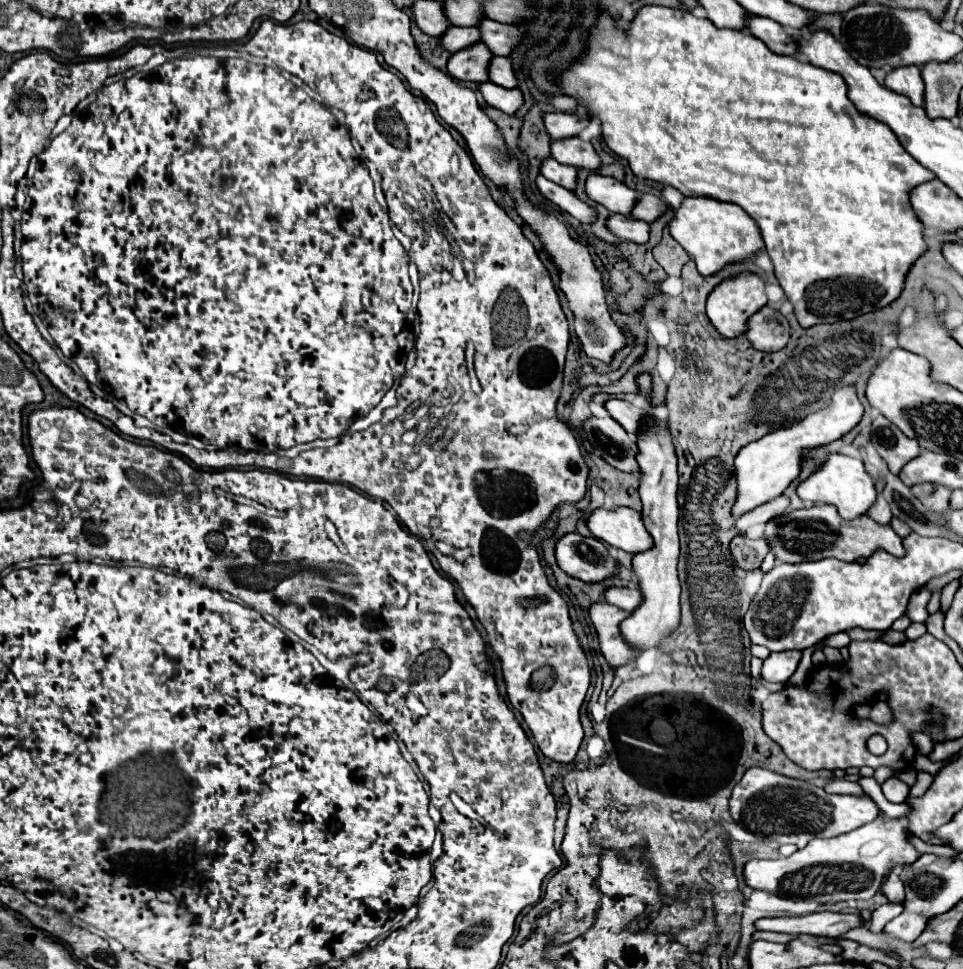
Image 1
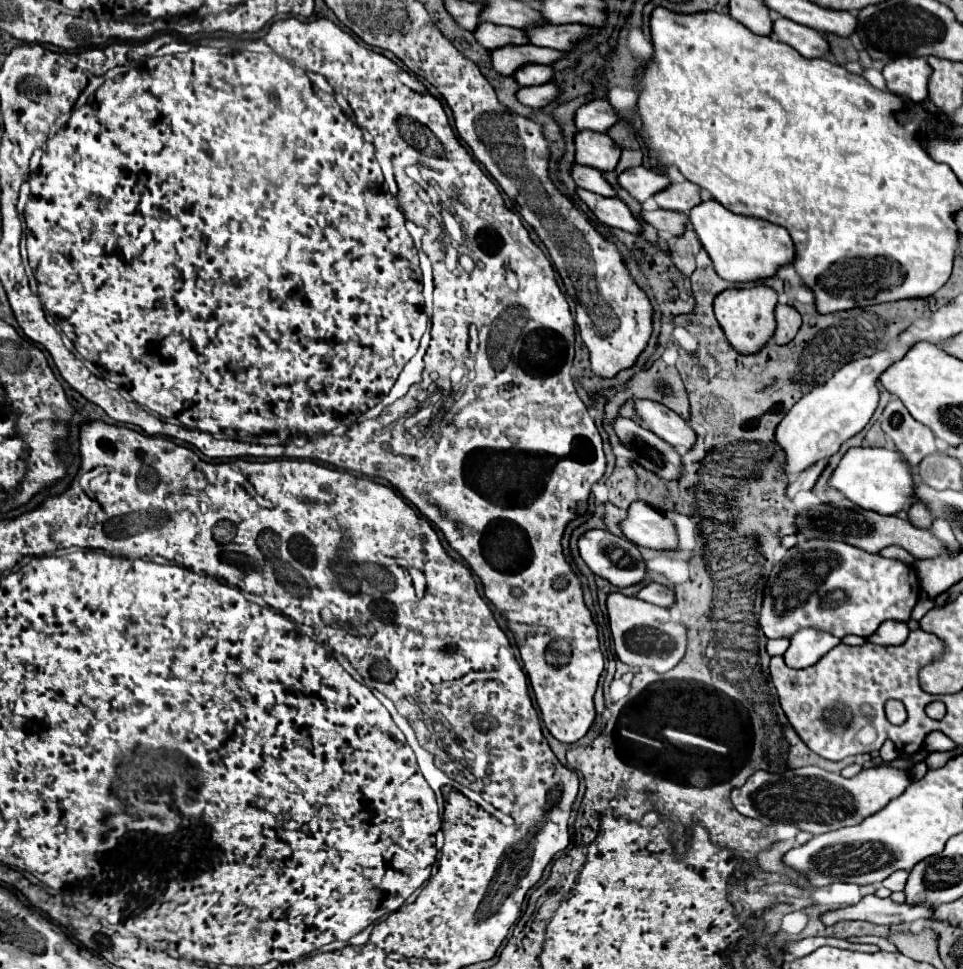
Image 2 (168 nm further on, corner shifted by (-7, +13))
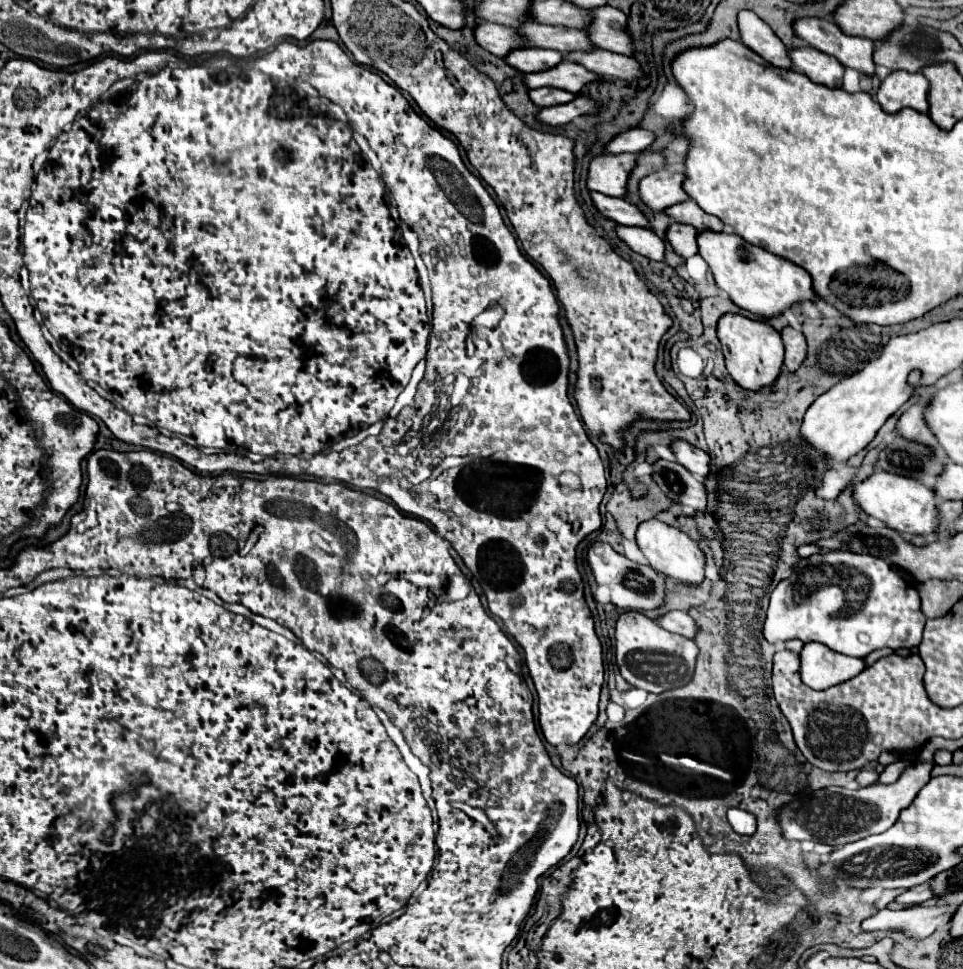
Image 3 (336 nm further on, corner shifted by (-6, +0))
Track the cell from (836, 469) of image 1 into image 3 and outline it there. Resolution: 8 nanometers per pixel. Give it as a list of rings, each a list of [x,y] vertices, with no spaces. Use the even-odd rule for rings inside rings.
[[[874,471],[874,475],[866,477],[864,481],[856,483],[852,489],[852,499],[856,505],[870,517],[880,519],[890,529],[910,535],[926,535],[936,531],[936,497],[934,491],[924,487],[912,477],[888,473],[888,471]]]

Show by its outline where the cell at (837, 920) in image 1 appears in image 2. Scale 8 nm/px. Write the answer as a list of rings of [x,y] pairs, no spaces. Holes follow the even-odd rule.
[[[865,896],[859,904],[843,908],[843,910],[833,910],[823,916],[823,924],[831,926],[839,920],[867,920],[871,924],[903,924],[903,922],[913,922],[919,918],[933,918],[931,906],[907,906],[907,902],[897,904],[891,898],[879,898],[879,896]]]

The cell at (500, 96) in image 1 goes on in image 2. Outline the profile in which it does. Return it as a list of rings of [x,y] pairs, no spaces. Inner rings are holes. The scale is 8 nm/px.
[[[549,82],[549,84],[543,84],[543,86],[531,86],[531,88],[521,88],[517,92],[517,100],[525,106],[531,106],[531,108],[545,108],[549,106],[551,102],[555,102],[559,98],[561,90],[557,84]]]

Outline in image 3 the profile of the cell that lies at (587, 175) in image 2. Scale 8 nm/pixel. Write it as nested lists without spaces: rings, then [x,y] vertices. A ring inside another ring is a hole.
[[[590,191],[590,197],[592,197],[596,209],[604,217],[608,217],[616,223],[622,223],[622,225],[648,227],[648,219],[634,205],[630,205],[628,201],[624,201],[620,197],[608,197],[608,195],[602,195],[598,191]]]

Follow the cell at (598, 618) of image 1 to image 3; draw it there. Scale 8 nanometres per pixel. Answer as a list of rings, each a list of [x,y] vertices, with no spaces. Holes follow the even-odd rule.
[[[626,611],[616,621],[616,663],[622,677],[648,693],[662,693],[686,685],[694,673],[698,647],[692,639],[674,635],[658,627],[656,621],[648,619],[638,611]]]

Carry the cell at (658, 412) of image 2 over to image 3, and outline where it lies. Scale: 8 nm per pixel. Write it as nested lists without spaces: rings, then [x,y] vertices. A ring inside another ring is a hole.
[[[672,439],[670,443],[672,453],[676,455],[676,461],[680,465],[684,465],[692,475],[696,477],[706,477],[708,473],[708,465],[710,465],[710,457],[706,451],[690,445],[684,439]]]

